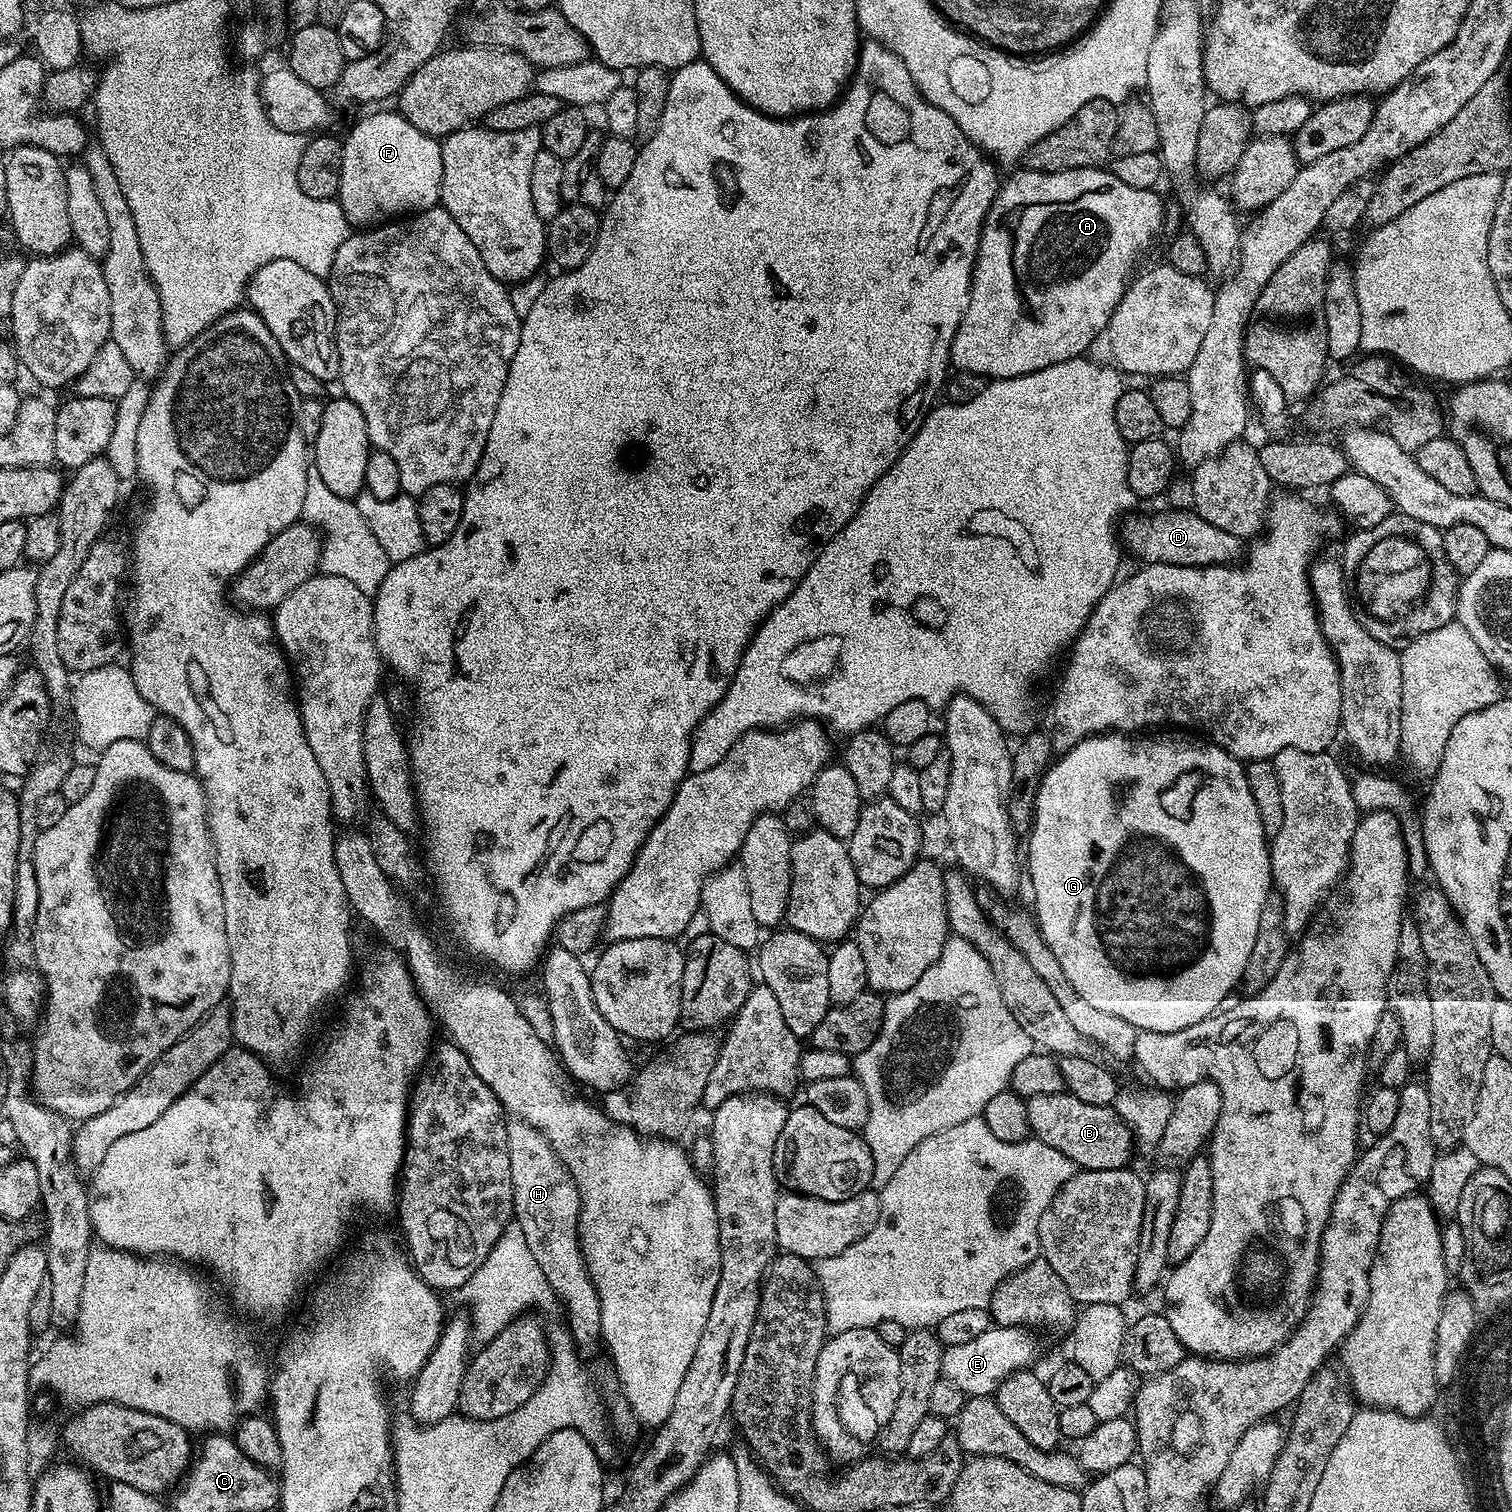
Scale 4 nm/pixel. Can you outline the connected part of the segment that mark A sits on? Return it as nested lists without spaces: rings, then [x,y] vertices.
[[[1079,168],[1078,170],[1062,170],[1061,172],[1029,172],[1019,170],[1012,177],[1001,183],[998,194],[986,214],[983,226],[980,227],[980,241],[976,265],[972,271],[972,289],[968,295],[968,305],[964,311],[962,322],[954,334],[950,364],[955,371],[982,374],[992,380],[1018,378],[1031,372],[1042,370],[1046,366],[1054,366],[1058,362],[1074,360],[1085,355],[1084,352],[1096,339],[1101,339],[1107,329],[1110,318],[1124,296],[1124,290],[1133,275],[1132,267],[1136,259],[1152,244],[1152,239],[1166,224],[1166,207],[1160,201],[1159,191],[1147,188],[1134,190],[1134,186],[1126,186],[1126,182],[1118,182],[1111,170],[1099,168]]]

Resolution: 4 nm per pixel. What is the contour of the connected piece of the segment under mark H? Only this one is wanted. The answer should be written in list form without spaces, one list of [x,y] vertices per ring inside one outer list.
[[[517,1118],[509,1119],[507,1125],[506,1150],[510,1154],[515,1223],[520,1225],[522,1234],[526,1234],[526,1246],[530,1246],[538,1266],[542,1266],[542,1274],[546,1274],[562,1304],[564,1300],[564,1308],[568,1311],[567,1323],[575,1343],[581,1349],[592,1348],[602,1340],[602,1310],[598,1290],[594,1290],[594,1282],[580,1249],[580,1195],[576,1184],[568,1173],[568,1167],[560,1161],[548,1139],[537,1128]]]

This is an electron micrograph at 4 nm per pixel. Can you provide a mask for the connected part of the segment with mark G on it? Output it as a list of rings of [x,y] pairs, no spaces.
[[[1111,731],[1098,736],[1087,736],[1082,742],[1069,748],[1049,767],[1040,780],[1040,789],[1036,795],[1036,814],[1032,818],[1030,835],[1027,837],[1029,840],[1028,856],[1026,852],[1026,876],[1027,879],[1028,876],[1032,879],[1032,896],[1036,899],[1034,917],[1036,923],[1040,925],[1040,933],[1046,946],[1058,958],[1058,963],[1062,966],[1062,971],[1066,973],[1070,986],[1074,986],[1074,990],[1078,990],[1078,994],[1082,994],[1082,998],[1086,998],[1086,1002],[1090,1002],[1090,1006],[1094,1006],[1094,1010],[1102,1010],[1106,1014],[1118,1014],[1118,1018],[1126,1018],[1126,1022],[1130,1022],[1141,1032],[1177,1032],[1178,1030],[1186,1030],[1186,1026],[1194,1026],[1198,1022],[1202,1022],[1208,1016],[1217,1015],[1225,1003],[1223,1000],[1241,983],[1246,964],[1250,959],[1250,948],[1254,946],[1254,940],[1257,937],[1258,918],[1261,917],[1265,903],[1270,899],[1271,892],[1268,891],[1273,891],[1274,888],[1272,858],[1270,840],[1262,830],[1262,818],[1258,818],[1258,805],[1254,803],[1254,794],[1250,794],[1250,782],[1246,782],[1245,765],[1241,761],[1211,742],[1195,744],[1192,740],[1163,740],[1160,736],[1148,735],[1152,734],[1135,736]]]

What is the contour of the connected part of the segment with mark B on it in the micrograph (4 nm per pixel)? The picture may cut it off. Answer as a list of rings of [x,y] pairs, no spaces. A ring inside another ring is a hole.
[[[1065,1090],[1058,1094],[1038,1094],[1027,1097],[1028,1113],[1030,1114],[1030,1126],[1032,1136],[1037,1140],[1046,1142],[1046,1146],[1054,1146],[1054,1150],[1062,1150],[1066,1158],[1080,1170],[1114,1170],[1115,1168],[1127,1168],[1133,1162],[1134,1137],[1128,1129],[1128,1124],[1116,1113],[1115,1107],[1106,1105],[1091,1105],[1082,1102],[1082,1099]]]

